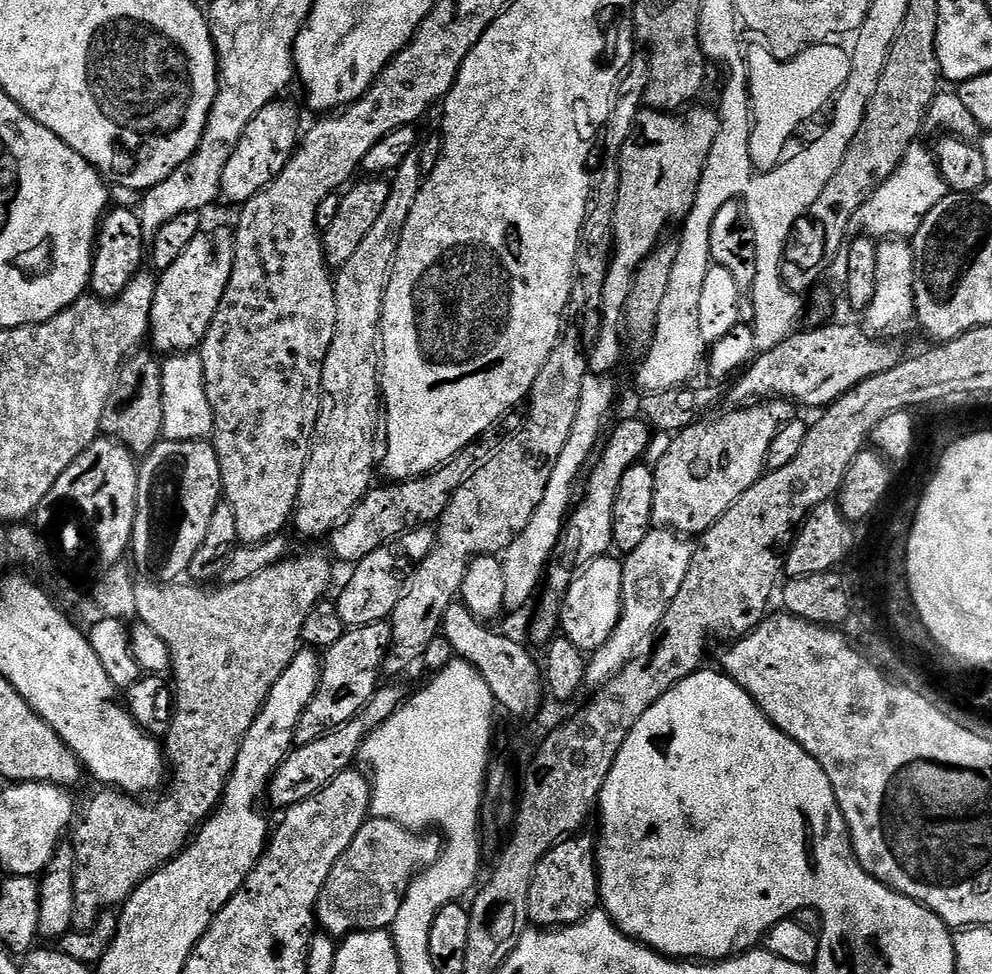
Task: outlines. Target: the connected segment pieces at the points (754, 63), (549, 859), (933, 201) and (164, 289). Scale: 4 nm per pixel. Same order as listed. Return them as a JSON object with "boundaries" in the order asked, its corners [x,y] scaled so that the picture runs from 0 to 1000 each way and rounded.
{"boundaries":[[[[828,44],[814,56],[807,56],[805,62],[787,68],[779,65],[769,49],[758,49],[752,75],[754,86],[759,89],[763,126],[756,139],[755,160],[757,171],[765,180],[778,177],[787,167],[790,154],[802,133],[834,106],[835,109],[855,83],[858,54],[843,45]]],[[[590,856],[574,858],[558,868],[542,885],[538,906],[534,906],[532,944],[541,954],[574,953],[587,947],[605,928],[605,897],[603,894],[603,867]]],[[[924,146],[915,151],[905,175],[865,214],[857,226],[856,243],[876,241],[883,246],[918,244],[923,241],[933,220],[947,209],[950,203],[956,201],[958,194],[949,177],[945,175],[943,161],[929,148]]],[[[233,233],[218,234],[215,238],[203,236],[196,248],[183,257],[175,273],[160,280],[151,322],[152,356],[158,362],[180,363],[201,358],[202,352],[208,347],[212,331],[216,331],[224,302],[228,302],[237,260],[238,243]]]]}

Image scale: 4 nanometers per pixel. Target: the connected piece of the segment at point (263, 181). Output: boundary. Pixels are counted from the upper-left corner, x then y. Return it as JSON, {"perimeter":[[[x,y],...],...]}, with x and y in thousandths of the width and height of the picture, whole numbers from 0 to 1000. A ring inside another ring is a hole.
{"perimeter":[[[275,105],[264,109],[260,117],[248,129],[248,138],[240,146],[236,158],[228,166],[228,175],[224,175],[224,187],[222,188],[222,200],[228,206],[245,211],[256,199],[260,199],[284,175],[290,165],[294,163],[294,157],[300,151],[300,145],[304,140],[302,131],[302,119],[298,116],[298,111],[294,107],[282,107]]]}

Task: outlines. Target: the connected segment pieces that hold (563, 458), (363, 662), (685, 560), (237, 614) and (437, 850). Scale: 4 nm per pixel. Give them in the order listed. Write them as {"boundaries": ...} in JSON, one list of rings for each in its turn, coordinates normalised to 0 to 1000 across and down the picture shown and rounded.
{"boundaries":[[[[594,384],[587,392],[587,413],[583,413],[579,441],[575,441],[575,450],[571,450],[571,459],[567,462],[567,466],[563,466],[563,474],[558,474],[558,483],[554,483],[554,495],[550,495],[546,515],[542,515],[542,524],[538,524],[530,544],[526,544],[526,548],[522,548],[522,552],[518,552],[518,556],[514,556],[514,561],[508,564],[503,572],[510,605],[508,622],[513,629],[530,623],[535,618],[536,611],[538,611],[538,616],[542,603],[549,592],[552,574],[563,561],[563,552],[569,543],[570,535],[575,528],[575,521],[579,515],[577,504],[580,501],[582,504],[581,492],[585,488],[586,490],[590,488],[591,482],[606,455],[607,447],[610,445],[609,429],[612,427],[613,421],[617,417],[617,409],[621,405],[621,394],[617,389],[618,387],[613,384]]],[[[392,638],[371,641],[348,648],[345,655],[331,665],[323,683],[323,702],[319,705],[313,725],[308,725],[302,746],[298,749],[298,764],[311,764],[336,747],[344,747],[357,733],[361,733],[379,711],[385,694],[387,672],[395,660],[395,642]]],[[[658,540],[654,542],[651,552],[647,552],[647,556],[643,556],[643,561],[628,572],[627,630],[619,651],[603,668],[592,675],[590,703],[604,704],[618,698],[648,666],[645,664],[648,661],[650,664],[656,658],[667,634],[671,634],[671,626],[675,626],[675,618],[683,614],[688,598],[692,598],[692,585],[696,585],[699,566],[697,553],[675,542]]],[[[294,569],[256,589],[256,593],[248,593],[248,598],[218,602],[213,606],[194,598],[137,600],[140,640],[151,643],[151,647],[167,659],[173,677],[171,698],[175,703],[175,726],[169,754],[163,760],[171,790],[171,804],[168,806],[169,814],[154,825],[144,825],[144,820],[127,813],[101,811],[105,813],[90,823],[85,839],[83,834],[75,850],[77,859],[71,862],[77,874],[74,954],[93,955],[103,936],[124,929],[143,905],[190,870],[206,843],[222,829],[222,820],[226,817],[230,800],[234,798],[248,749],[252,749],[256,737],[260,737],[276,700],[284,696],[284,688],[288,688],[303,668],[304,643],[313,626],[328,615],[330,608],[327,607],[335,600],[335,583],[331,580],[332,572],[328,571]]],[[[372,841],[371,845],[365,848],[365,852],[361,852],[357,864],[353,864],[345,881],[337,885],[319,927],[318,948],[336,963],[346,963],[355,957],[382,957],[394,954],[397,943],[401,943],[401,934],[405,934],[405,926],[411,918],[412,908],[420,896],[433,890],[445,878],[446,862],[443,857],[424,856],[422,853],[398,846],[397,843]]]]}

